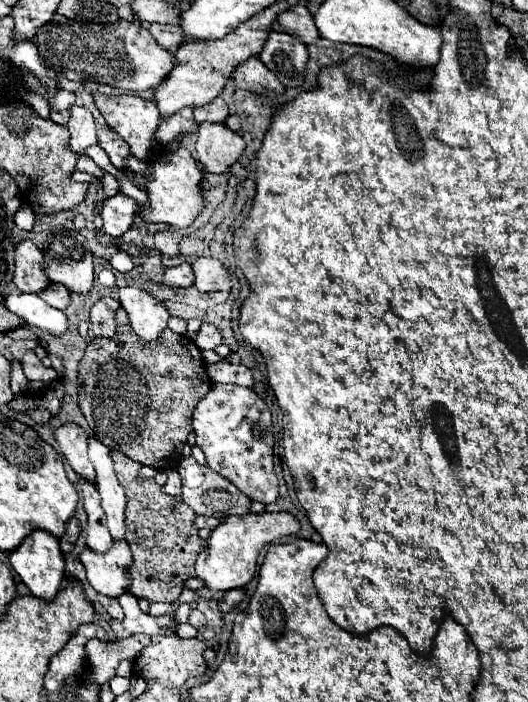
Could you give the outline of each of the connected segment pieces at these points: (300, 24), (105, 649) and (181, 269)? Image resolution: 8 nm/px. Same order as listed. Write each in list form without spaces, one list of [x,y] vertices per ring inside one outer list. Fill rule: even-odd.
[[[296,5],[294,9],[278,15],[278,23],[282,29],[286,29],[288,35],[300,39],[304,45],[314,45],[320,39],[314,17],[304,5]]]
[[[132,635],[116,643],[104,643],[90,639],[86,643],[86,657],[96,681],[102,685],[114,677],[114,671],[122,659],[134,659],[150,643],[148,635]]]
[[[182,263],[176,267],[164,269],[164,285],[178,289],[178,287],[190,287],[194,283],[194,271],[190,263]]]

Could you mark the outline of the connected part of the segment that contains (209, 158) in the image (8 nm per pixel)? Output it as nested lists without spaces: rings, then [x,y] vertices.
[[[222,123],[198,125],[196,153],[208,173],[226,173],[244,153],[244,139]]]

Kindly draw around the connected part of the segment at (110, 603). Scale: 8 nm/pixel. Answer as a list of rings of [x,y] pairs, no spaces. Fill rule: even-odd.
[[[98,595],[96,599],[102,603],[102,607],[108,611],[108,615],[110,615],[112,619],[124,619],[124,611],[122,611],[118,599],[108,599],[108,597],[104,597],[104,595]]]

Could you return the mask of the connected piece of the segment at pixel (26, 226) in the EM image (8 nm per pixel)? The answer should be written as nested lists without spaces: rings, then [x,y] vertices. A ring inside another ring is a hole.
[[[20,208],[14,217],[14,222],[18,228],[25,231],[32,231],[35,222],[35,217],[32,209]]]

